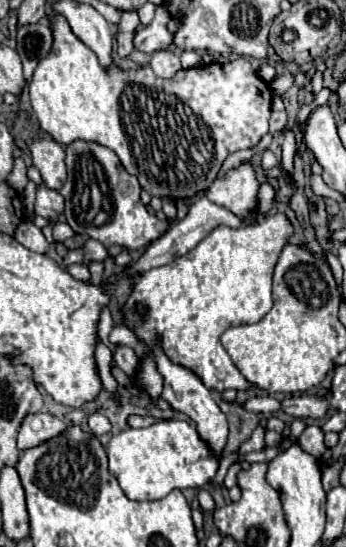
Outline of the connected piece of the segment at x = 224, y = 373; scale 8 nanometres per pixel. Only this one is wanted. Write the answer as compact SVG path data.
M284 213L238 229L224 225L212 229L186 255L140 275L140 281L122 307L124 323L148 345L154 345L156 329L162 335L162 347L168 359L194 371L208 389L254 389L230 361L220 335L228 327L256 323L270 311L272 271L292 233L294 227Z

